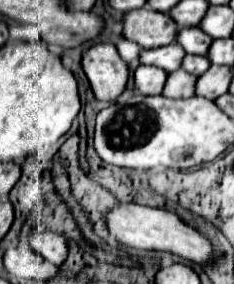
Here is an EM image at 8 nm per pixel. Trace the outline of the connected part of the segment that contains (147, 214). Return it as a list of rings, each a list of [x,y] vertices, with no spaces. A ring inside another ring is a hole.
[[[121,203],[115,209],[109,211],[109,231],[125,245],[137,247],[137,249],[155,249],[155,251],[169,251],[173,255],[179,255],[183,259],[189,259],[199,265],[207,265],[215,261],[215,251],[211,241],[199,233],[197,229],[189,227],[177,213],[165,211],[165,209],[153,209],[145,205],[135,203]]]

